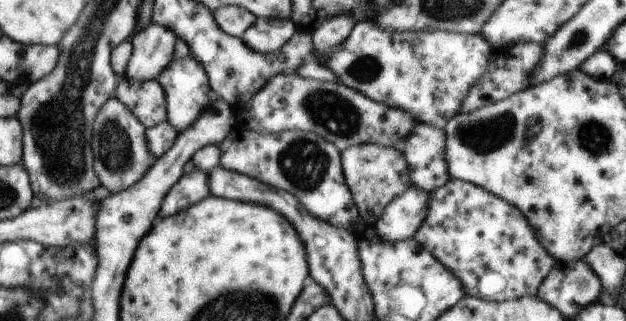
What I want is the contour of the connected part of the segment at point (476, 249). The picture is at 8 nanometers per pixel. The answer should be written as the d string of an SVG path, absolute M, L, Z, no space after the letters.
M451 178L444 186L429 192L426 218L413 239L458 277L466 295L478 296L490 302L502 302L537 296L539 286L556 262L530 226L518 208L500 200L494 193L486 192L471 182Z

